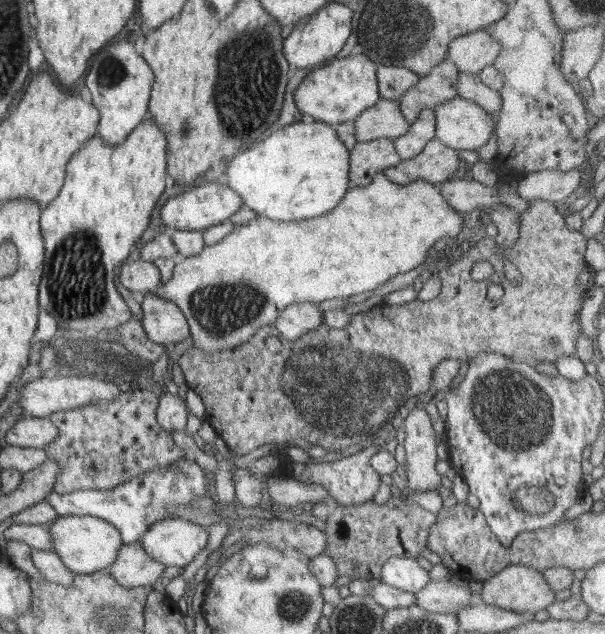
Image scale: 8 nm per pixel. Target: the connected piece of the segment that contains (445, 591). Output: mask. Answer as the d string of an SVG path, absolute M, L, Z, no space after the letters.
M449 580L430 581L423 590L412 593L415 609L421 612L454 613L461 608L481 602L479 595L472 597L469 585L456 585Z

